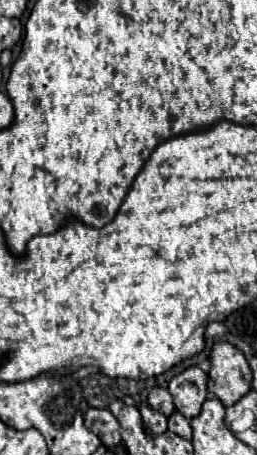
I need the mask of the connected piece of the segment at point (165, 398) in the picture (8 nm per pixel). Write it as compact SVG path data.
M155 386L151 392L149 392L149 406L165 416L171 416L175 412L175 404L173 404L173 398L171 394L167 392L167 388L161 388L161 386Z

